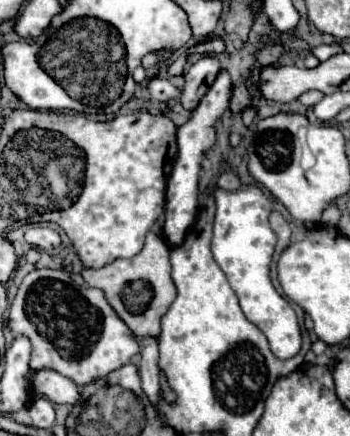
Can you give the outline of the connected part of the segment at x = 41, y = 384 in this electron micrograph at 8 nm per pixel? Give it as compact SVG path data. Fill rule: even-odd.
M46 367L38 369L34 379L36 379L36 381L32 381L34 389L40 395L46 395L54 403L70 403L70 405L74 405L76 399L80 397L76 383L72 379L60 375L54 369L46 369Z

